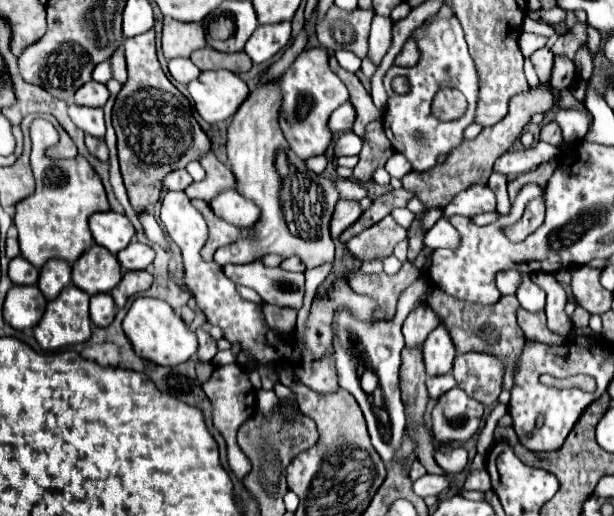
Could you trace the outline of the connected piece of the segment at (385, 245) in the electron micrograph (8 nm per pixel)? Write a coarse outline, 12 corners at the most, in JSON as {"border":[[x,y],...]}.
{"border":[[391,216],[347,242],[361,262],[391,256],[407,230]]}

